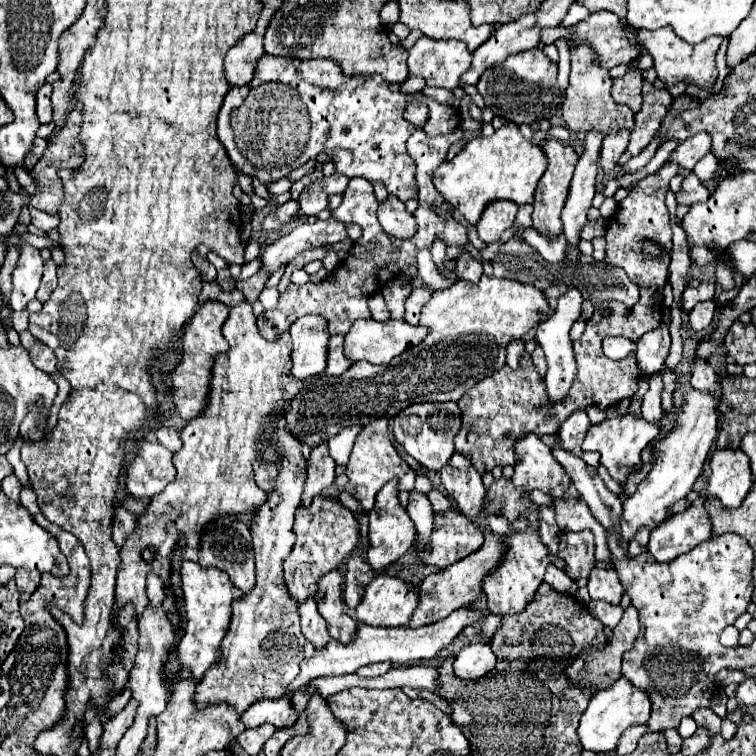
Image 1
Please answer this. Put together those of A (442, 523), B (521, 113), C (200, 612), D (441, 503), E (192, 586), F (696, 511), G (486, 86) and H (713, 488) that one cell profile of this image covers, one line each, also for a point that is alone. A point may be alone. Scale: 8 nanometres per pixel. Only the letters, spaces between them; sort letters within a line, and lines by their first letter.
A
B G
C E
D
F
H

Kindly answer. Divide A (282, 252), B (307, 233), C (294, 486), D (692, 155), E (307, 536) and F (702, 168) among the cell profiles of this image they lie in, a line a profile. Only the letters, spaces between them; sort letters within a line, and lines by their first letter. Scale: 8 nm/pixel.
A B
C
D
E
F

